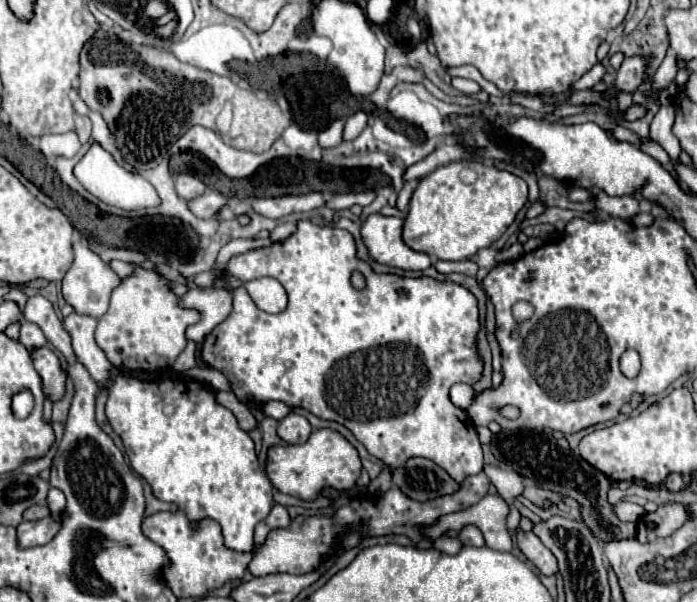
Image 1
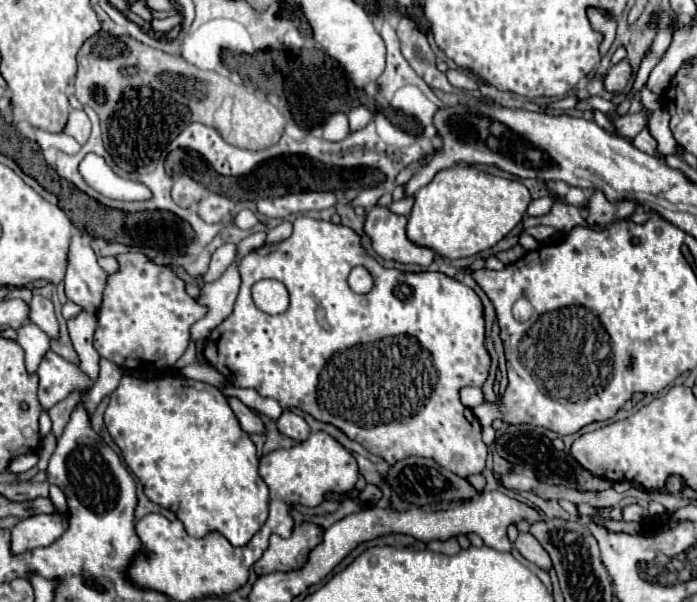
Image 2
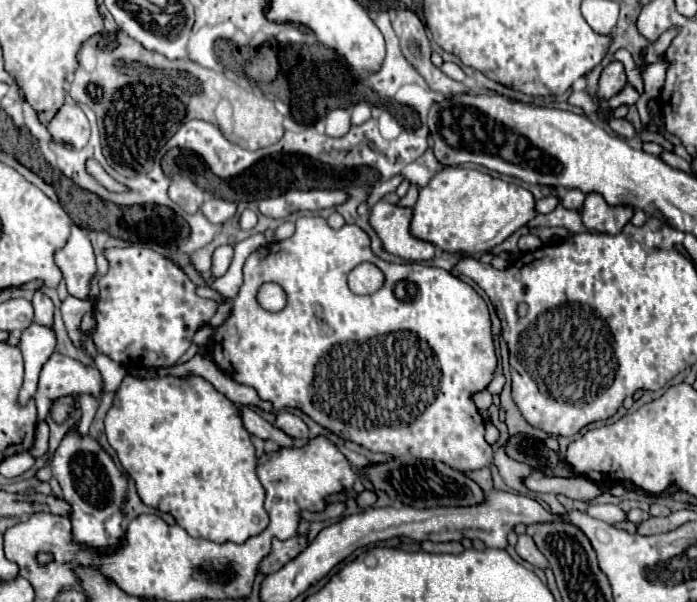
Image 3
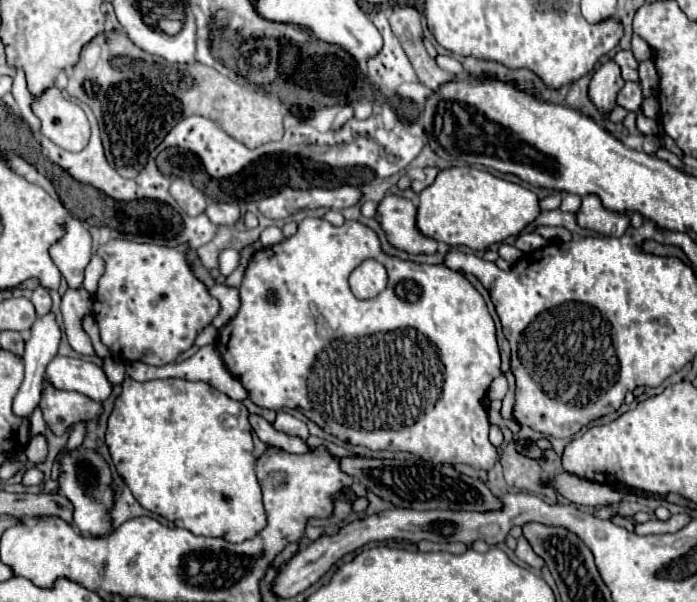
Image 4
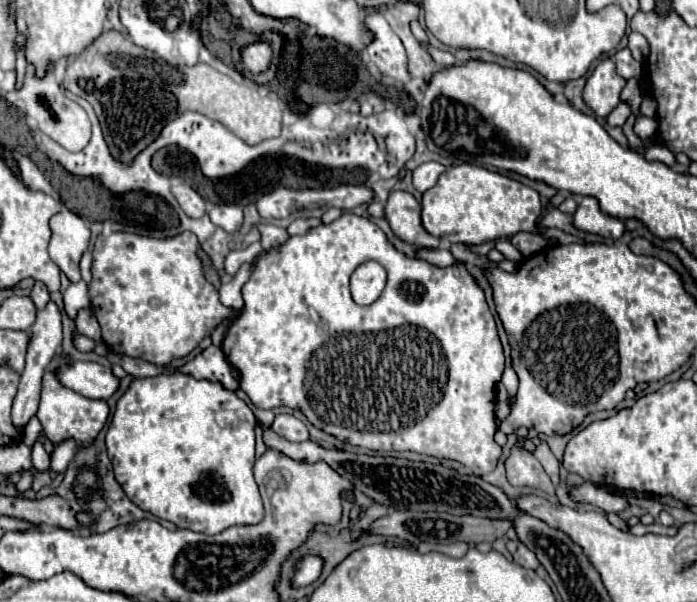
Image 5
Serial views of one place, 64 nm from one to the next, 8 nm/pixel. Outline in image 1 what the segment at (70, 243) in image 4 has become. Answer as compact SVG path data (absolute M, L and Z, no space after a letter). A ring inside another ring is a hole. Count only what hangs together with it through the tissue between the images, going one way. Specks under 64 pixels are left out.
M80 240L74 244L74 262L62 280L62 296L74 308L74 312L78 312L82 316L102 318L108 308L110 294L116 286L120 286L120 282L122 282L122 278L106 262L102 262L100 256L96 256L88 248L86 240Z

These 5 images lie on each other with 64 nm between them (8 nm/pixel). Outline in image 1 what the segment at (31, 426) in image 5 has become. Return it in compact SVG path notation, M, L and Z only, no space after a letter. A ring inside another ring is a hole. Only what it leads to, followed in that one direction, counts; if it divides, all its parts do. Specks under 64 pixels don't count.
M42 346L42 348L32 348L30 358L34 362L36 372L42 376L44 382L44 394L52 400L60 400L64 394L64 382L66 382L66 372L60 368L60 362L56 354Z

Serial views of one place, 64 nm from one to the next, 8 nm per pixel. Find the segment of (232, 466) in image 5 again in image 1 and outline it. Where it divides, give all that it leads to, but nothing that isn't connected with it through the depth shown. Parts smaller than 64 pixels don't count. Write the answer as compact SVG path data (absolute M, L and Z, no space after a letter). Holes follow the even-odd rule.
M118 376L114 380L114 386L110 388L108 392L108 404L106 404L106 416L114 428L114 432L122 438L124 442L124 448L126 448L126 454L130 458L130 466L142 476L146 478L146 482L152 486L154 494L160 498L160 500L166 500L166 502L174 502L178 504L180 510L186 512L186 516L190 520L202 520L202 518L214 518L220 526L222 526L222 534L224 534L224 544L226 548L234 550L234 552L252 552L254 550L254 526L264 520L270 512L270 508L274 506L274 500L272 500L272 484L270 480L266 478L258 458L256 458L256 450L254 450L254 442L252 438L248 436L248 432L240 430L236 418L232 416L232 412L228 412L228 408L216 404L216 398L214 398L214 390L200 384L200 382L180 382L180 380L164 380L164 382L142 382L142 380L136 380L136 378L126 378L126 376ZM166 406L172 406L174 408L174 414L168 416L164 412Z

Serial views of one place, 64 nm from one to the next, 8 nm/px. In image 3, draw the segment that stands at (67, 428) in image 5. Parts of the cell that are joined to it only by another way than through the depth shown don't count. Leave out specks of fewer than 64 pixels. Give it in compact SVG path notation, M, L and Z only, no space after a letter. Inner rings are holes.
M64 398L64 400L56 400L56 404L52 406L52 418L56 420L56 422L64 422L66 420L66 416L72 412L72 398Z

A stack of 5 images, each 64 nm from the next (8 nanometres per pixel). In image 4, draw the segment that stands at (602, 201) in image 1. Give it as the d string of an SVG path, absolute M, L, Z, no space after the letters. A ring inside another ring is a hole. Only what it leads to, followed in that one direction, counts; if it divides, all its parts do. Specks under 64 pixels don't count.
M594 194L582 198L582 206L580 206L576 218L578 218L578 224L582 228L594 230L602 236L622 236L630 224L628 214L606 210L602 206L600 198Z

